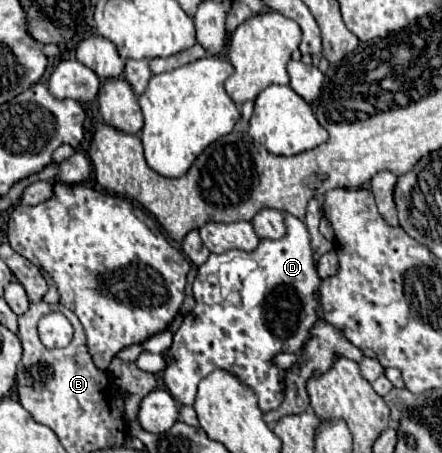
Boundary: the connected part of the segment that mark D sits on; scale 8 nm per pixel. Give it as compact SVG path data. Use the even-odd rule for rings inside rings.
M284 213L284 223L286 235L282 239L260 239L258 249L254 251L232 249L222 255L210 255L208 261L198 267L194 281L196 307L184 317L184 323L174 333L174 343L168 351L168 367L164 369L164 385L178 403L194 405L198 383L216 367L240 377L258 395L260 411L272 411L282 403L282 369L272 365L272 357L282 351L302 351L302 343L306 343L306 331L310 331L314 319L318 317L320 301L316 293L322 281L316 273L310 233L304 221Z

